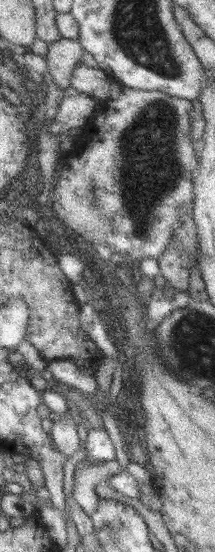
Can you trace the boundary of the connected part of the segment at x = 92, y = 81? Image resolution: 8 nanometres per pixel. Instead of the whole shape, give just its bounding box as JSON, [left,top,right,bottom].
[71,63,112,100]

